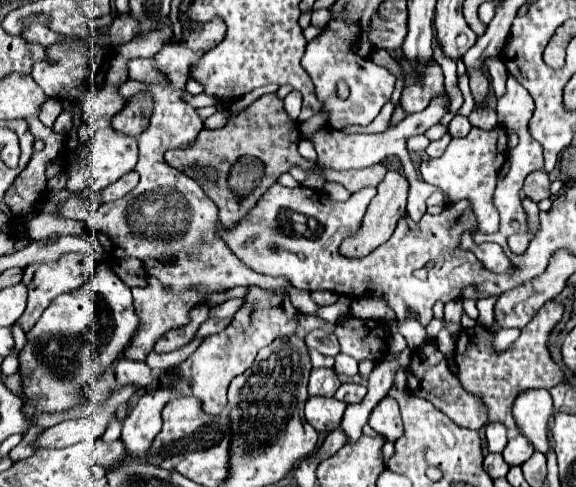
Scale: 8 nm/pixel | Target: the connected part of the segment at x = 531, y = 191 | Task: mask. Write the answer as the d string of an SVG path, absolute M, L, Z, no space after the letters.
M535 171L531 173L527 179L525 179L525 185L523 185L523 193L525 197L529 197L531 201L539 203L541 199L551 199L551 191L549 191L549 177L545 171Z

